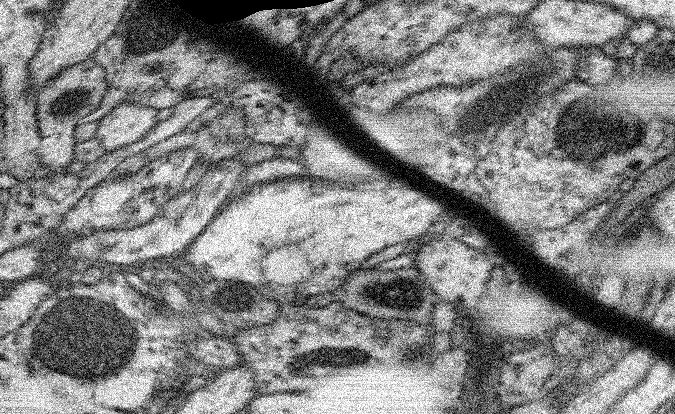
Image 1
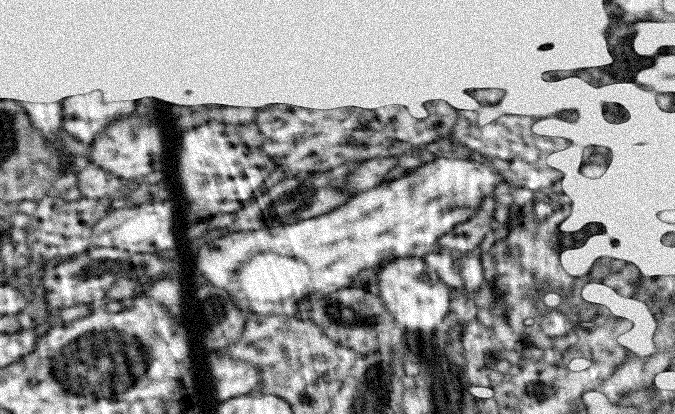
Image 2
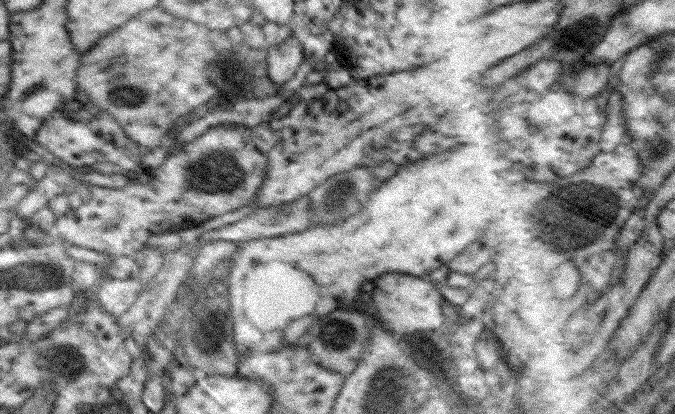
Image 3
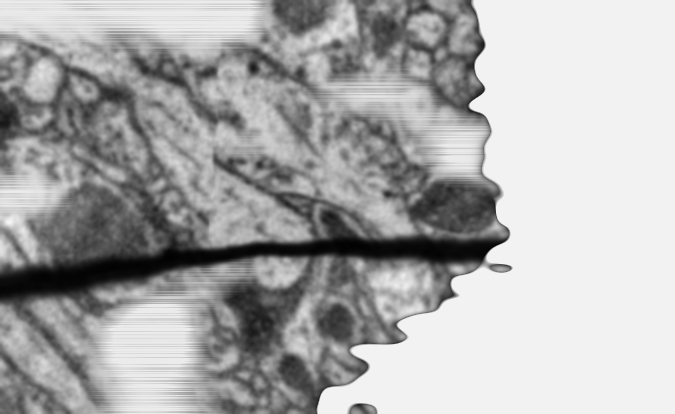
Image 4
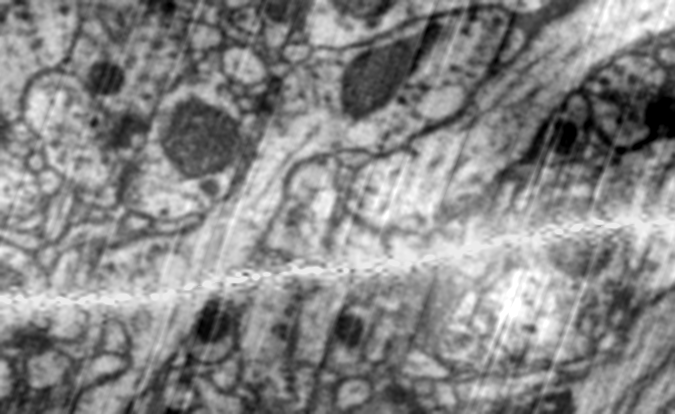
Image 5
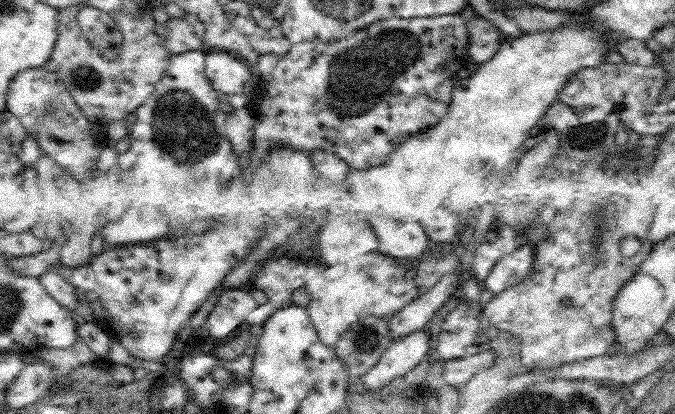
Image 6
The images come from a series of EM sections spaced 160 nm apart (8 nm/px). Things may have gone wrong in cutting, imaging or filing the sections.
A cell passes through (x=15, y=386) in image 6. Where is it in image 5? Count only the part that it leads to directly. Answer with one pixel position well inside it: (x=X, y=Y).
(x=46, y=370)

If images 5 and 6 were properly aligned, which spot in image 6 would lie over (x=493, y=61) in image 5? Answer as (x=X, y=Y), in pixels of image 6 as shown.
(x=471, y=69)

